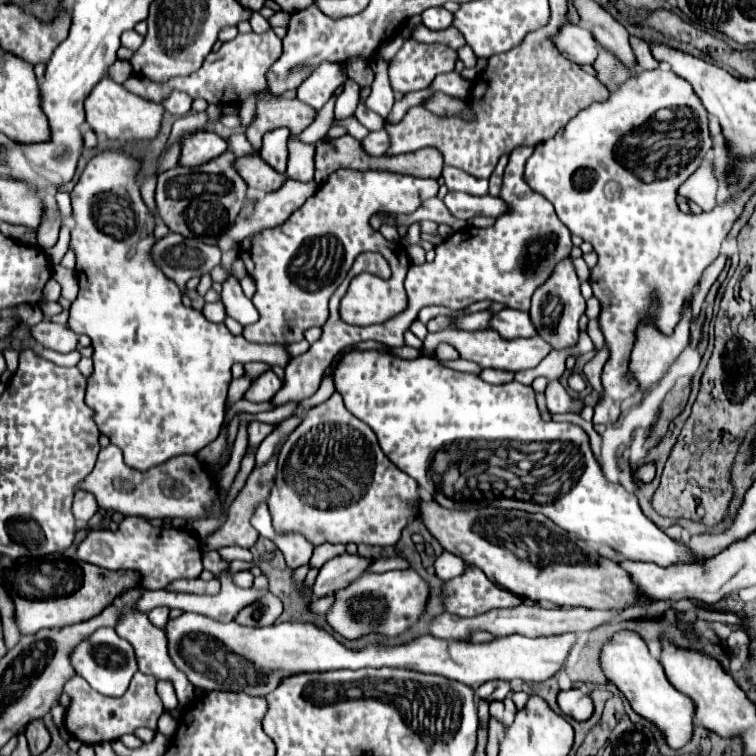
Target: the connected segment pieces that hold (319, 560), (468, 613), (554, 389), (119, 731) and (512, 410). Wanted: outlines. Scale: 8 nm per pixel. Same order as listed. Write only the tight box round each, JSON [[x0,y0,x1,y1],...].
[[310,544,346,568],[442,564,520,618],[546,380,598,414],[64,672,164,744],[334,350,706,568]]

